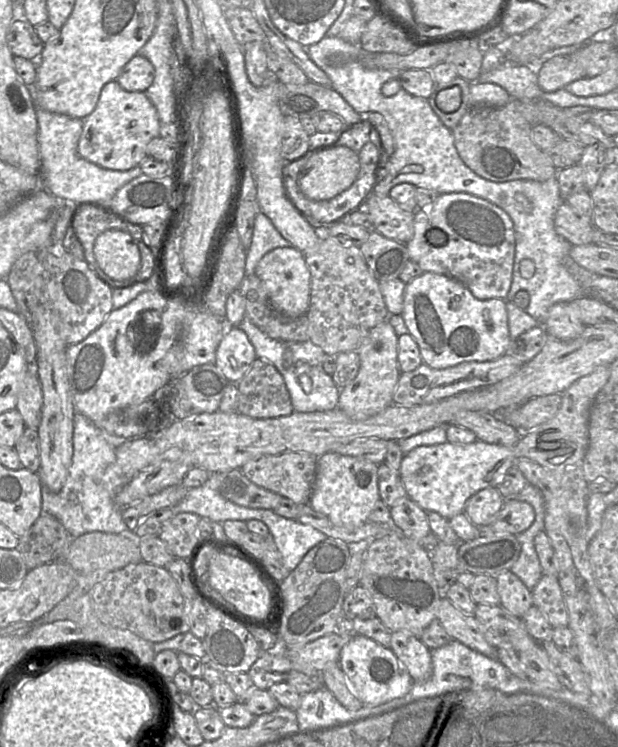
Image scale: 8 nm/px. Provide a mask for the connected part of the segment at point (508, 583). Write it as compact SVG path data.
M510 571L501 572L495 579L500 597L500 606L510 614L521 618L534 606L531 589L516 575Z

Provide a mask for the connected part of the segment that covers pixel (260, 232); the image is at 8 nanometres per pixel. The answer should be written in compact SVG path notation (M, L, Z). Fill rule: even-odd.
M262 212L255 218L251 246L247 250L246 275L255 273L255 269L262 257L278 247L290 247L286 240L276 229L272 221Z

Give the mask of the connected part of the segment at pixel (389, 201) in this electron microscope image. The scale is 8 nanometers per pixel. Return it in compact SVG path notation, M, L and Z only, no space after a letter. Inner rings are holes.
M371 194L359 210L371 216L374 230L383 236L402 243L412 239L415 212L403 209L391 197Z

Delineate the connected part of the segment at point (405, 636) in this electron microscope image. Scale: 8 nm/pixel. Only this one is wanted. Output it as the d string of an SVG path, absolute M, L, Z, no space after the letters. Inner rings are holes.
M393 631L389 648L414 682L425 681L431 676L431 649L419 637L404 631Z

